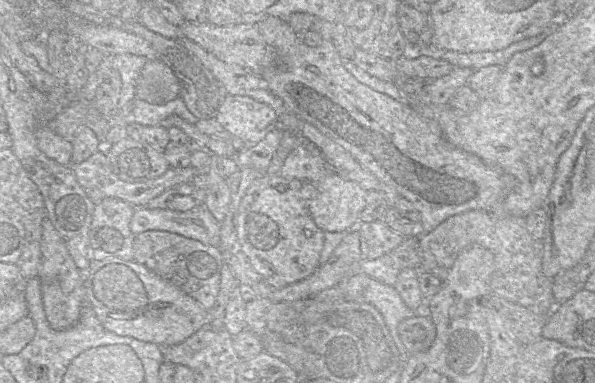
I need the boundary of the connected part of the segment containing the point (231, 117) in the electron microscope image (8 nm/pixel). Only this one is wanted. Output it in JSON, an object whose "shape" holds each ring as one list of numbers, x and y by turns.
{"shape":[[229,95,216,120,247,145,262,141,270,131,280,128,279,115,272,107,242,95]]}

